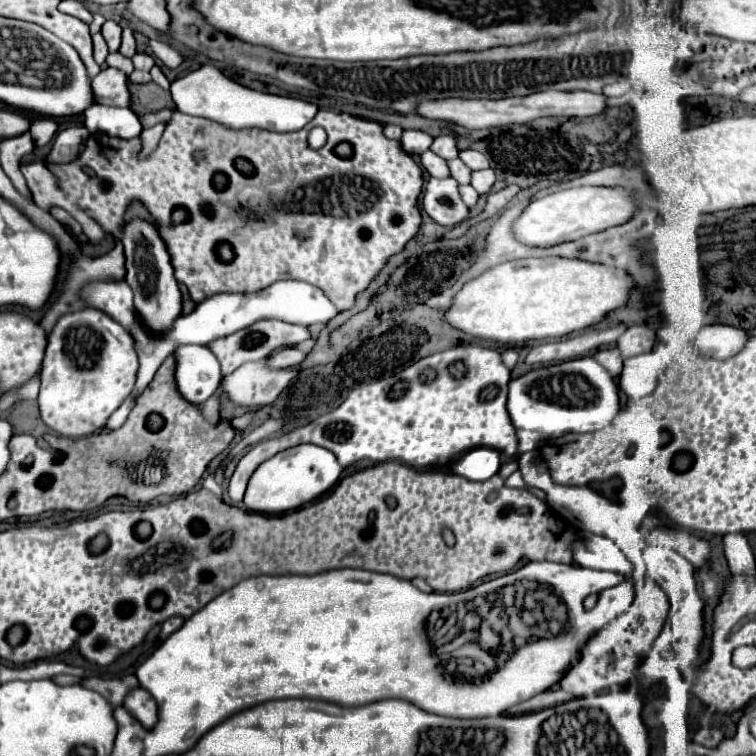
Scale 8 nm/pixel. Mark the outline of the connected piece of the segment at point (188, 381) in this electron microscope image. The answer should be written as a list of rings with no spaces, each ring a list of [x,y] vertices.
[[[180,346],[174,356],[180,394],[192,404],[206,402],[220,386],[220,362],[204,346]]]

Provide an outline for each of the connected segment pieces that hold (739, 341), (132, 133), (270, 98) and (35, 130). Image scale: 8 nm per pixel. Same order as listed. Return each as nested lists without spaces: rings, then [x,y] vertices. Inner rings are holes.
[[[724,324],[704,326],[696,338],[700,354],[716,360],[732,358],[734,354],[738,354],[738,350],[742,350],[742,346],[746,346],[746,342],[748,342],[746,330]]]
[[[96,104],[84,112],[84,126],[90,134],[106,134],[116,138],[136,138],[142,132],[142,124],[130,108],[112,108]]]
[[[202,66],[184,78],[178,78],[170,86],[172,100],[176,108],[182,114],[190,116],[204,116],[214,122],[220,122],[228,128],[240,130],[240,128],[264,128],[272,132],[294,132],[302,130],[318,112],[318,106],[300,98],[290,98],[290,96],[276,96],[276,94],[266,94],[258,90],[250,90],[226,74],[218,70],[216,66]]]
[[[38,116],[32,126],[30,126],[30,134],[34,138],[36,146],[44,146],[54,138],[58,131],[58,124],[52,118],[46,116]]]

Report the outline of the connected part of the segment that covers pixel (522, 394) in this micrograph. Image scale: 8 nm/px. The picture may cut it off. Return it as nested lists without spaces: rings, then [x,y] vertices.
[[[586,356],[538,368],[512,380],[508,412],[518,432],[522,454],[570,432],[594,432],[610,426],[620,412],[620,396],[614,378],[592,356]]]

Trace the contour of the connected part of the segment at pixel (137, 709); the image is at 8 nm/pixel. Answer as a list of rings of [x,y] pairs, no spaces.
[[[134,688],[132,692],[128,692],[128,696],[124,698],[124,708],[144,728],[152,728],[158,722],[158,706],[154,698],[150,696],[150,692],[146,692],[144,688]]]

